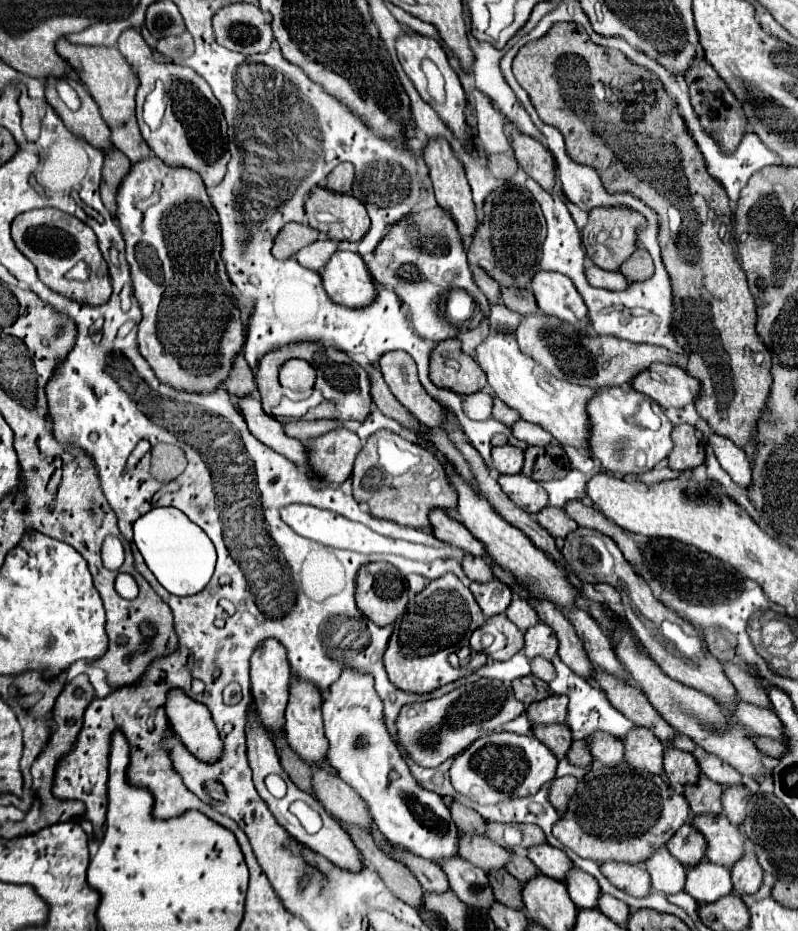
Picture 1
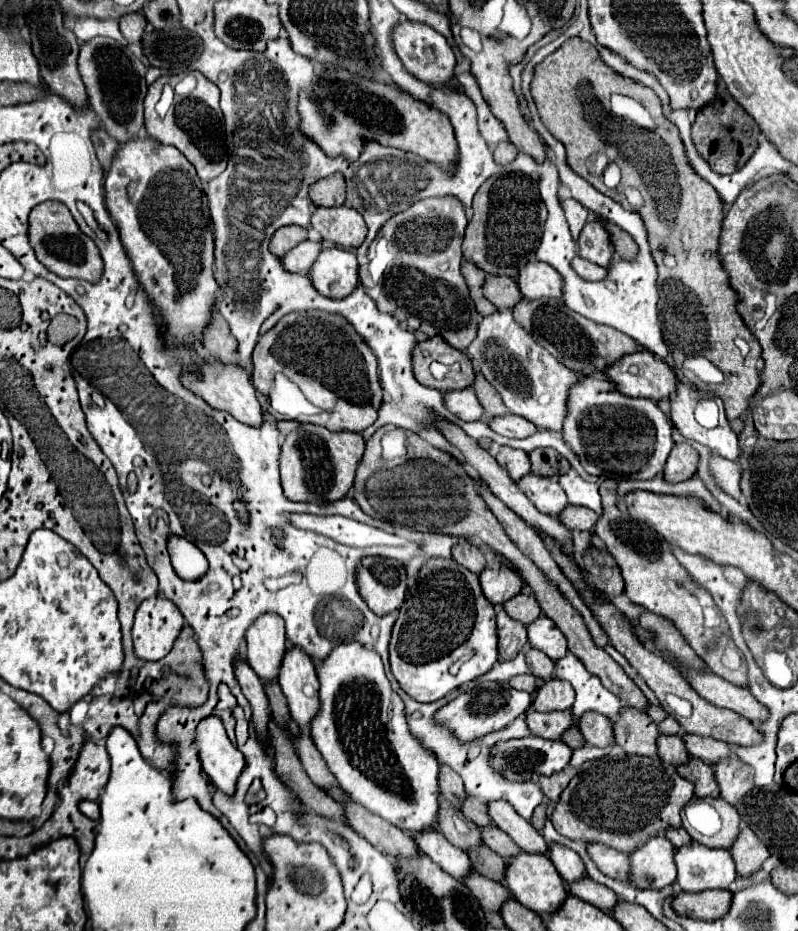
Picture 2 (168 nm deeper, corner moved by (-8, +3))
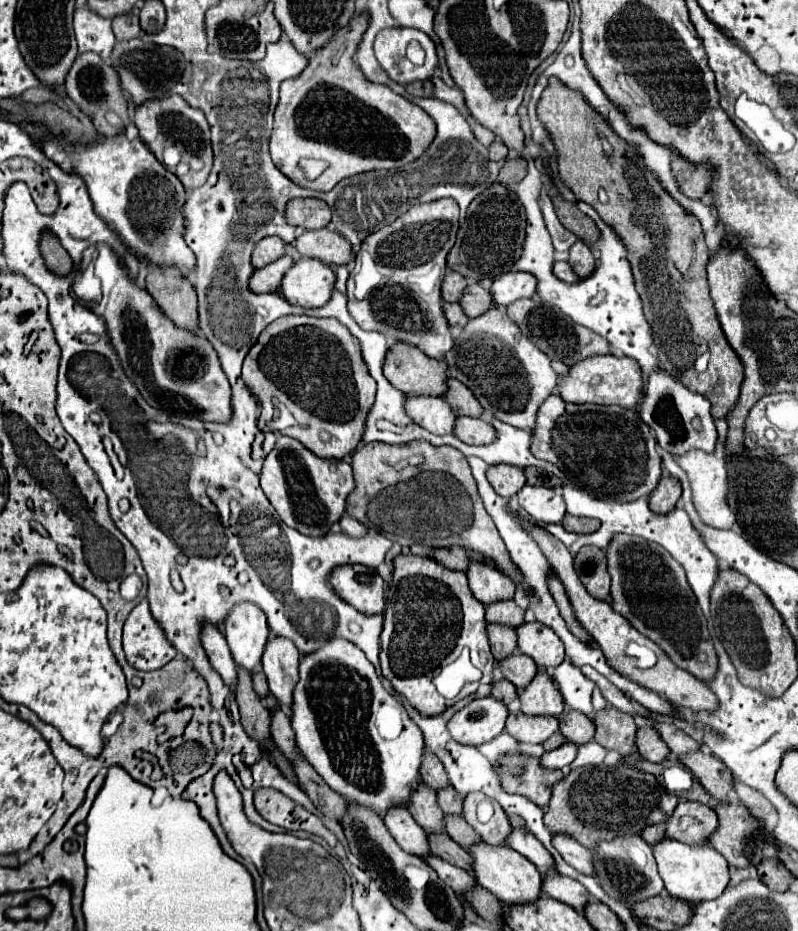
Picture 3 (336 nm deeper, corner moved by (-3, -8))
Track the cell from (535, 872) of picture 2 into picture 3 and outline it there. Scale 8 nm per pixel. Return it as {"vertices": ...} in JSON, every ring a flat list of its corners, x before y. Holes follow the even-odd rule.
{"vertices":[[487,843,475,845,469,849,469,853,475,859,475,879,481,887,485,887,487,891,491,891,501,903,505,905,525,905,525,903,533,903,539,899,541,889,543,889,543,877,537,871,537,867,525,859,521,853,517,853,515,849,509,847,491,847]]}

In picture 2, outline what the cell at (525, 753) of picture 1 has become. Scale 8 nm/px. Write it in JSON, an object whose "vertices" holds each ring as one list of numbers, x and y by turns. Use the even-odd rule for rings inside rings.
{"vertices":[[528,736,520,740,500,742,494,748,492,766,510,780,536,780,540,774,550,776,554,772,560,772,560,768,564,768,570,762,570,756,572,756,572,748,568,748,562,740,544,740,544,738]]}

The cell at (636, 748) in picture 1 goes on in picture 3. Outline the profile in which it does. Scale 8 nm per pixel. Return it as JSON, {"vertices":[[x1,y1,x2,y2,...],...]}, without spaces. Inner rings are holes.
{"vertices":[[605,709,597,713,595,727,597,727,595,741,605,749,615,749,623,757,629,757,637,751,635,745,637,723,633,715,623,713,619,709]]}

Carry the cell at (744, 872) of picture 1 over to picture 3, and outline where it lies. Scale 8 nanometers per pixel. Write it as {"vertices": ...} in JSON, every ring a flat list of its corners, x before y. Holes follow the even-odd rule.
{"vertices":[[719,803,715,807,715,813,719,815,719,831,711,835,709,839,711,847,715,847,731,867,735,869,751,867,753,861,747,857,747,847,751,839,747,835,745,821,753,821,753,815,741,803,739,805]]}

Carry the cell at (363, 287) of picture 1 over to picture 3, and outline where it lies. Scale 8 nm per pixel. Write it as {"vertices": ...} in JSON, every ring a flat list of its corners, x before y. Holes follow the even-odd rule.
{"vertices":[[303,257,287,271,281,283,283,297,301,307,323,307,335,289,335,273,319,259]]}

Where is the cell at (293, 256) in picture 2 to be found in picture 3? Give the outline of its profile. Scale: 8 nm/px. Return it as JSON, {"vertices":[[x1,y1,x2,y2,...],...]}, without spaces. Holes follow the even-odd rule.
{"vertices":[[283,255,281,259,277,259,275,263,269,263,267,267,261,267,253,273,251,281,249,281,249,287,251,291,255,293,273,293,279,289,285,273,291,269,293,265,293,257,289,255]]}

